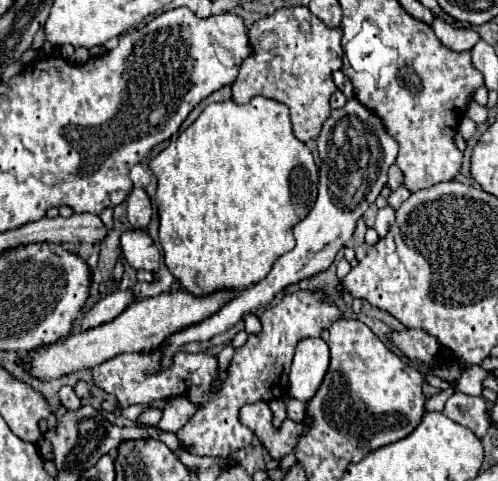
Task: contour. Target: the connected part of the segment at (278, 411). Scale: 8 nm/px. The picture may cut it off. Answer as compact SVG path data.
M271 400L271 402L269 402L269 408L271 408L271 412L273 412L273 426L275 426L275 428L281 428L283 420L287 418L285 402L283 402L283 400Z

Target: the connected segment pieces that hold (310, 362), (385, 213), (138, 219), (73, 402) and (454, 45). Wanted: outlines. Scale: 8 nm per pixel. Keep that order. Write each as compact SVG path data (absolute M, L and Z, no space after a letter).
M305 338L297 344L291 374L289 374L289 396L309 402L329 368L329 346L323 338Z
M385 206L385 208L381 208L379 210L379 214L377 214L377 220L375 220L375 230L377 230L377 234L383 238L385 234L387 234L387 228L393 224L393 220L395 220L395 208L391 208L391 206Z
M143 188L131 190L127 198L127 220L137 230L145 230L151 222L151 200Z
M65 386L59 390L59 398L61 398L61 404L67 408L67 410L79 410L81 408L81 400L75 396L73 388Z
M433 20L431 28L437 38L455 52L469 52L481 40L471 28L451 28L451 24L443 24L443 20Z

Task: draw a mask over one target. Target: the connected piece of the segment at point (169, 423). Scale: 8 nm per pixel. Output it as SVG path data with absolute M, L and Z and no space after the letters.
M181 398L169 400L167 406L163 408L163 418L159 422L159 430L177 432L187 422L187 416L191 416L191 412L195 412L195 408L191 408L191 404L187 404L187 400L181 400Z

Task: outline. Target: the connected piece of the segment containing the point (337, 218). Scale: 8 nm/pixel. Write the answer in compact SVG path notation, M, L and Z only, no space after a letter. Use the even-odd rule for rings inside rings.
M351 98L341 110L333 110L325 120L317 138L317 148L321 158L319 196L303 222L293 228L293 236L297 240L295 248L277 258L265 280L237 294L217 314L169 336L163 342L163 364L171 364L171 356L179 350L201 352L209 346L231 342L231 338L243 330L243 318L247 314L255 314L261 306L267 306L285 286L327 270L333 264L335 254L345 246L347 240L351 240L357 220L387 186L387 170L391 164L395 164L399 144L387 134L383 120L373 110L365 108L357 98Z

